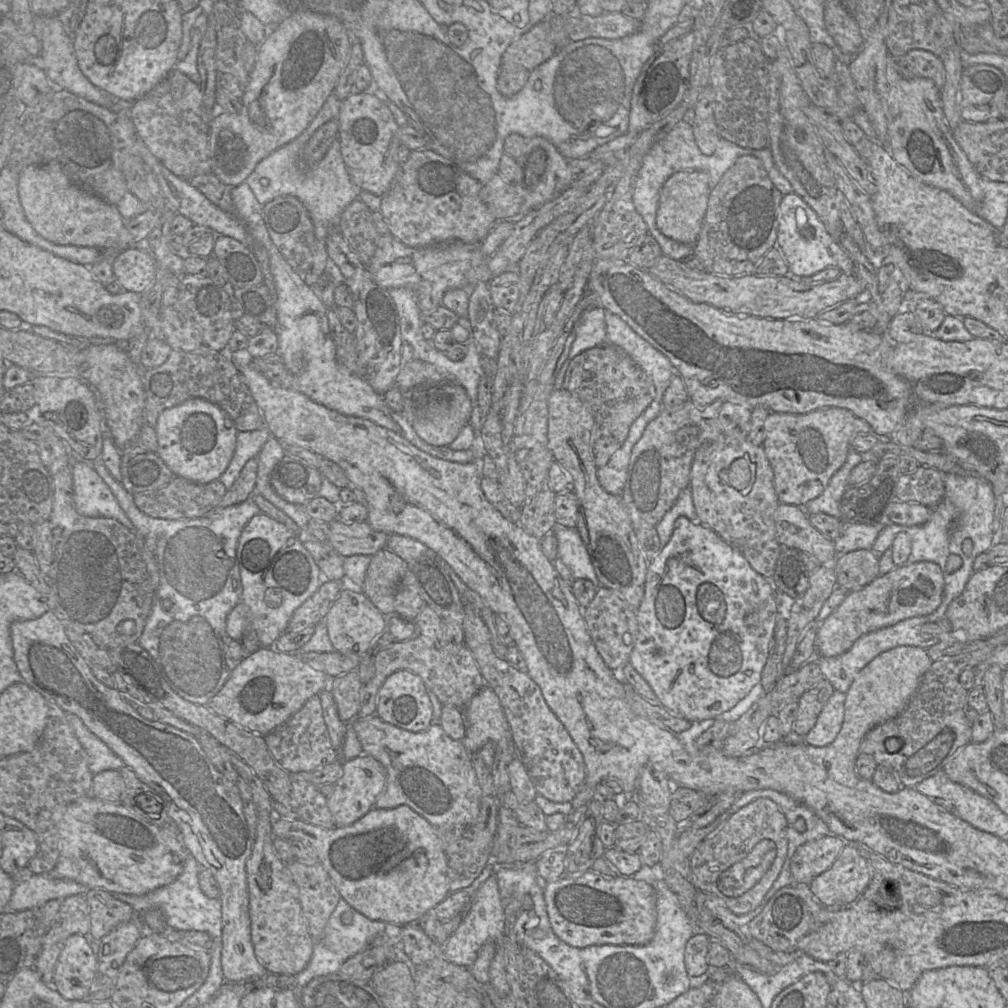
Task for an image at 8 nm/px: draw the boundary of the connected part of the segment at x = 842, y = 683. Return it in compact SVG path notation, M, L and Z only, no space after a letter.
M918 616L911 617L901 620L892 626L880 628L876 631L862 635L854 642L850 649L841 655L835 657L823 657L816 654L811 661L816 661L821 672L823 673L824 679L832 685L834 690L846 694L857 674L882 652L898 646L917 646L927 650L929 647L937 644L939 641L938 636L933 636L929 640L923 640L921 638L920 629L922 625L928 622L936 622L943 632L952 631L951 622L946 616L941 619L934 619L931 621L928 621L928 619L922 617L918 618Z

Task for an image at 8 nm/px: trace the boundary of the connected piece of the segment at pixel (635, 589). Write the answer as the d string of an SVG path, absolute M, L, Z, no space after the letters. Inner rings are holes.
M555 388L548 400L548 447L554 461L561 465L572 478L573 492L579 501L576 529L590 556L600 586L613 590L621 596L634 610L637 610L644 596L648 561L640 548L634 527L621 496L606 492L597 477L597 467L593 460L590 445L594 417L590 408L577 396L563 388Z

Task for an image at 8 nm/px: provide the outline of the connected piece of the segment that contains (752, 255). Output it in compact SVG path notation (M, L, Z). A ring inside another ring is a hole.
M738 158L710 190L701 231L693 245L693 255L701 261L704 271L721 276L754 274L764 255L777 247L782 198L757 158Z

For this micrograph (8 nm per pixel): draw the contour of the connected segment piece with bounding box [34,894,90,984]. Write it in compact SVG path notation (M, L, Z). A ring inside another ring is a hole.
M84 894L68 896L61 900L60 909L42 938L34 970L41 980L50 984L54 969L67 938L73 934L90 933L90 907Z

